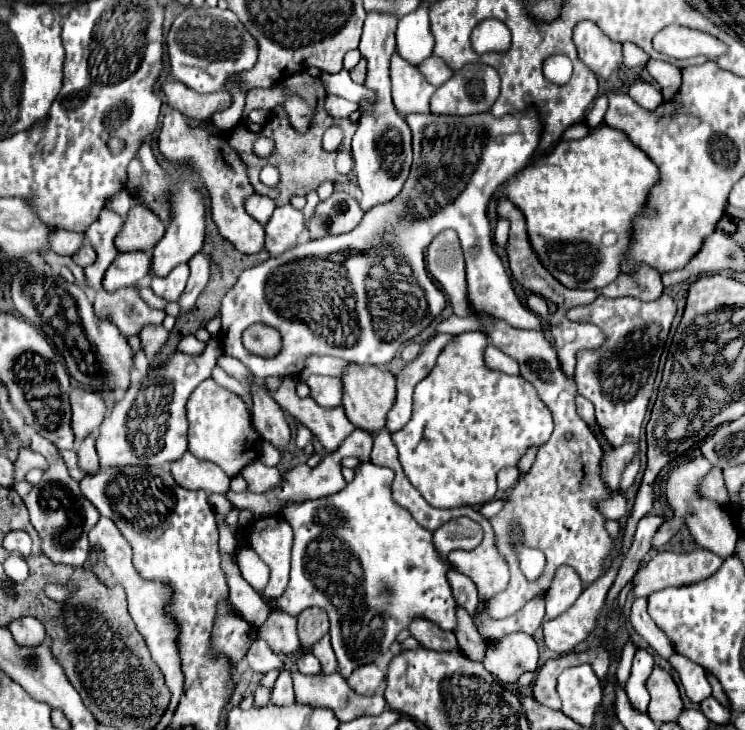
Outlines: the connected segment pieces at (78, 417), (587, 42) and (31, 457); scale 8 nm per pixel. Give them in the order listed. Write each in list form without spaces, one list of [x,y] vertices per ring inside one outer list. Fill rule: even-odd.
[[[74,388],[70,392],[70,406],[72,406],[72,430],[76,442],[82,442],[90,434],[96,436],[106,414],[106,406],[100,394],[88,388]]]
[[[580,22],[574,28],[574,42],[580,62],[596,76],[612,76],[622,66],[622,44],[610,40],[594,22]]]
[[[31,448],[21,449],[18,459],[14,462],[15,466],[15,483],[22,481],[25,475],[32,469],[38,468],[45,471],[48,467],[46,459]]]

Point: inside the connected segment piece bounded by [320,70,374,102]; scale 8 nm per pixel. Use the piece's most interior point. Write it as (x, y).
(340, 84)

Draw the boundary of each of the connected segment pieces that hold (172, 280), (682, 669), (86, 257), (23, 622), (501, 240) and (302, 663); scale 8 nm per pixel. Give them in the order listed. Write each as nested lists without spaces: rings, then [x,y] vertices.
[[[180,264],[168,276],[152,278],[152,290],[160,298],[168,302],[176,302],[186,286],[186,280],[188,280],[188,264]]]
[[[672,654],[670,658],[666,658],[668,664],[678,672],[678,678],[686,690],[686,696],[694,702],[700,704],[704,698],[708,698],[712,694],[710,682],[706,678],[706,670],[698,664],[694,664],[692,660],[680,656],[680,654]]]
[[[84,242],[84,246],[80,246],[80,250],[76,254],[72,254],[72,260],[78,266],[84,268],[84,266],[88,266],[88,264],[92,264],[96,260],[96,252],[94,252],[94,248],[88,242]]]
[[[32,616],[18,618],[16,622],[10,622],[8,630],[12,632],[14,640],[20,646],[38,646],[38,644],[42,644],[46,640],[44,626],[36,618],[32,618]]]
[[[504,218],[498,219],[493,232],[494,243],[497,247],[504,247],[508,240],[510,224]]]
[[[310,652],[308,654],[302,654],[296,660],[296,670],[302,672],[302,674],[318,674],[320,672],[320,662]]]

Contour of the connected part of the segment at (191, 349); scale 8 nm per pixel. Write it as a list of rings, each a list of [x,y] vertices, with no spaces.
[[[184,336],[178,344],[178,350],[186,352],[186,354],[200,354],[202,352],[202,342],[196,340],[194,336]]]

